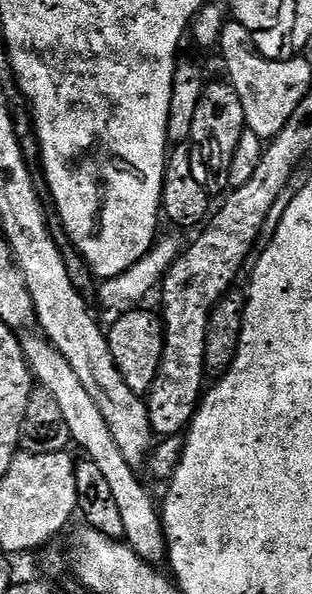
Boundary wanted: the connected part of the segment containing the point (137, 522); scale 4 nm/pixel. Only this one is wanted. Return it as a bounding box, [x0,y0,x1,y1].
[22,336,166,564]

